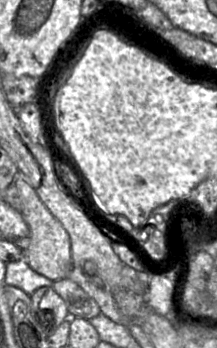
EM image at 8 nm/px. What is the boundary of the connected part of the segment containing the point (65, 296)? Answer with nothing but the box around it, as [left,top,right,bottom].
[52,279,101,320]

